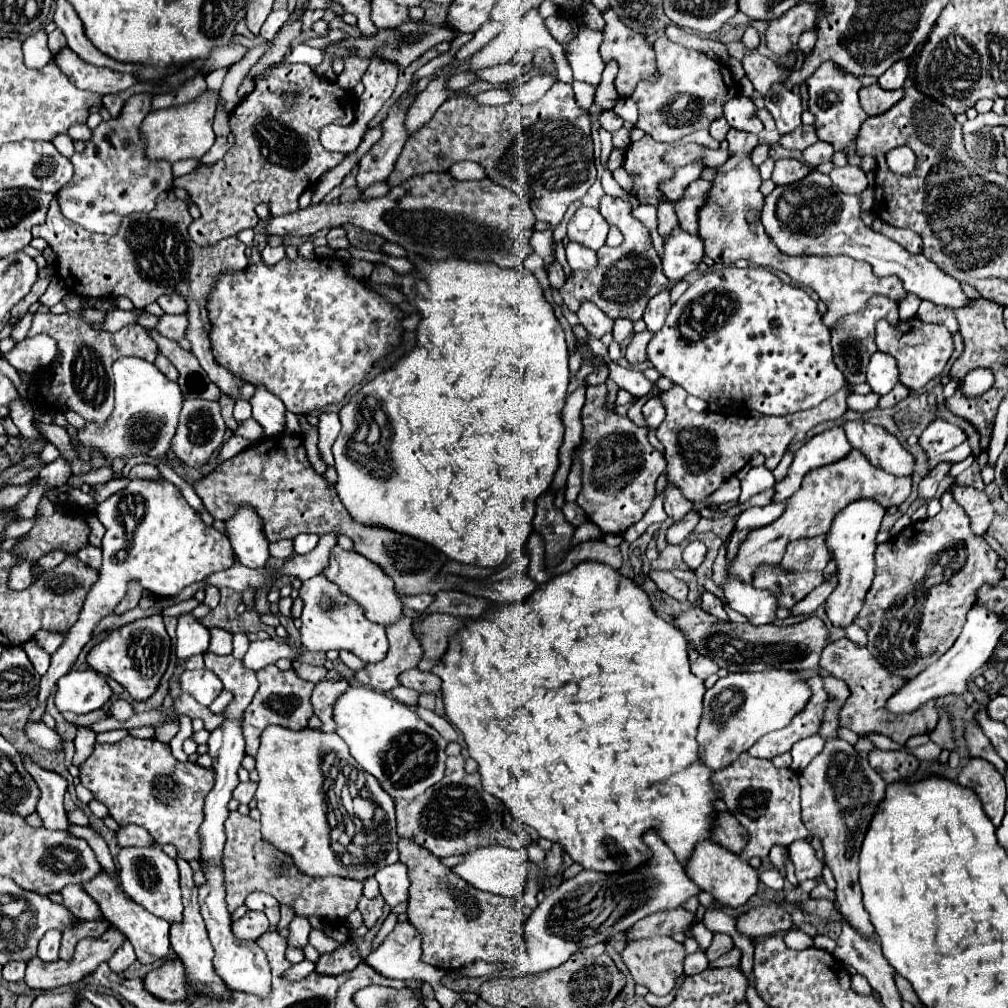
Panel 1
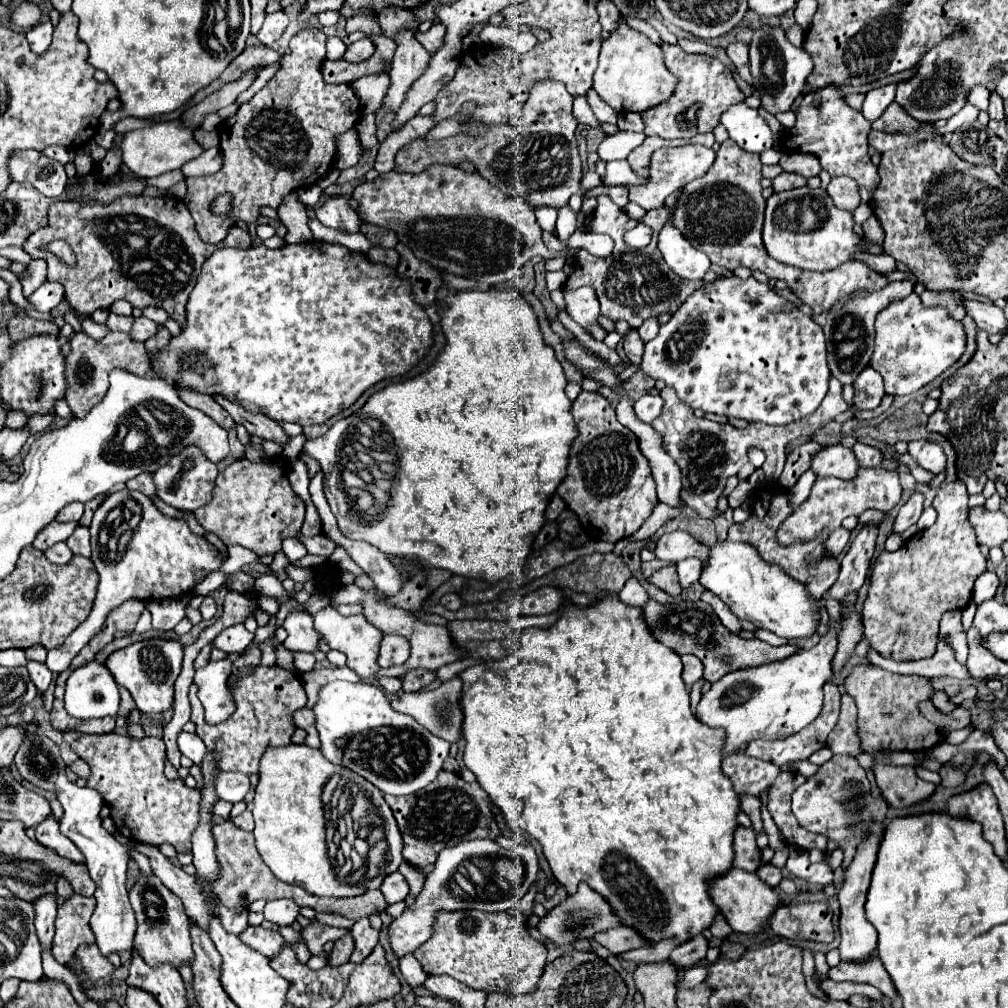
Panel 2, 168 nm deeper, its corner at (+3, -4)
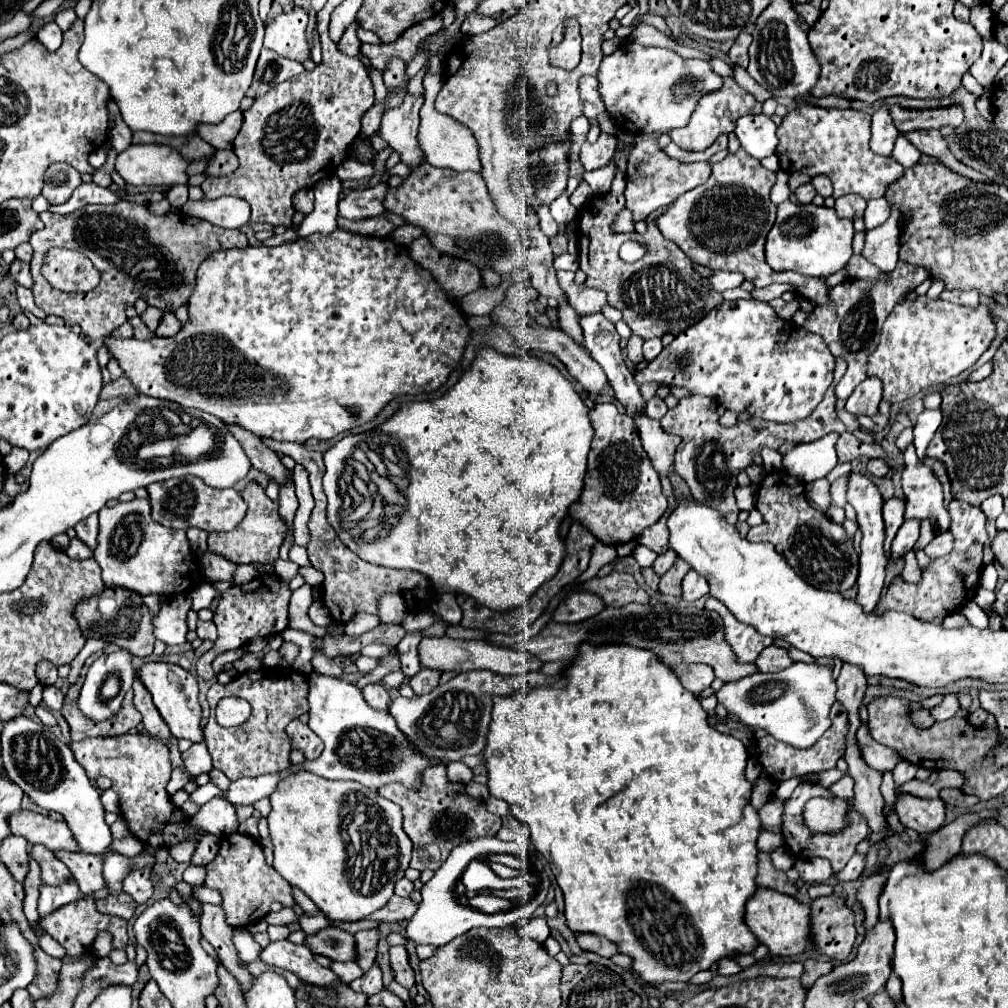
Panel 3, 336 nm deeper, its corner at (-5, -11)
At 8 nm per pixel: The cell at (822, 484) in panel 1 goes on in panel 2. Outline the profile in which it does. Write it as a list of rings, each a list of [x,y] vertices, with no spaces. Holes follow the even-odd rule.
[[[860,468],[856,480],[840,480],[840,478],[818,478],[812,486],[810,496],[792,512],[792,516],[780,526],[776,540],[784,546],[794,544],[796,540],[812,540],[824,528],[830,532],[836,530],[846,516],[860,516],[864,510],[892,510],[902,494],[902,486],[898,482],[898,472],[884,470],[884,468]]]

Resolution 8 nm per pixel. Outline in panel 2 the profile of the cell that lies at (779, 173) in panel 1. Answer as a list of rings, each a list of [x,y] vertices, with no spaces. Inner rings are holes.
[[[782,172],[780,176],[776,176],[774,180],[774,190],[794,190],[800,186],[806,186],[806,178],[800,174],[792,174],[792,172]]]

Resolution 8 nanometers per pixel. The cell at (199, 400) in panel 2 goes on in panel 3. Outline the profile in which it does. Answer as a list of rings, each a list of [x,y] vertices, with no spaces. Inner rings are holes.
[[[228,425],[228,431],[242,443],[246,455],[250,457],[252,467],[264,471],[268,477],[274,477],[280,485],[286,481],[286,467],[280,463],[278,455],[262,443],[260,437],[252,435],[250,431],[244,431],[242,427],[234,427],[234,425]]]

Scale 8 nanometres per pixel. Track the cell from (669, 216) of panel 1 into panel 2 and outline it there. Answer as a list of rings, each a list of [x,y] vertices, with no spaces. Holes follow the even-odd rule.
[[[684,144],[684,146],[676,146],[676,148],[660,148],[652,154],[650,158],[650,174],[648,174],[648,182],[644,186],[628,186],[630,190],[630,202],[640,204],[644,210],[648,208],[660,208],[664,206],[664,200],[680,190],[684,184],[704,176],[704,172],[708,172],[708,168],[714,162],[714,152],[706,146],[694,146],[694,144]]]

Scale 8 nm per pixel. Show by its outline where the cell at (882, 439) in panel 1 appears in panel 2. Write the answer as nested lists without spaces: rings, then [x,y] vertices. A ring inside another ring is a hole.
[[[856,442],[852,450],[854,450],[856,458],[858,458],[858,464],[864,466],[864,468],[880,466],[880,462],[882,462],[882,454],[880,454],[880,450],[876,450],[876,448],[872,448],[872,446],[864,446],[862,442]]]

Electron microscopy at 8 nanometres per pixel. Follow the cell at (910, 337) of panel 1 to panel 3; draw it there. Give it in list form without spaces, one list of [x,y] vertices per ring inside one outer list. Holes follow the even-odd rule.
[[[926,295],[918,297],[916,301],[906,299],[898,303],[884,321],[880,345],[870,355],[868,375],[874,375],[882,381],[884,399],[888,403],[902,403],[910,397],[916,397],[920,391],[936,387],[936,385],[944,385],[956,379],[962,371],[970,369],[980,359],[980,355],[990,347],[992,337],[994,337],[994,323],[988,313],[988,307],[982,303],[978,309],[968,309],[968,307],[960,307],[940,299],[928,299]]]

